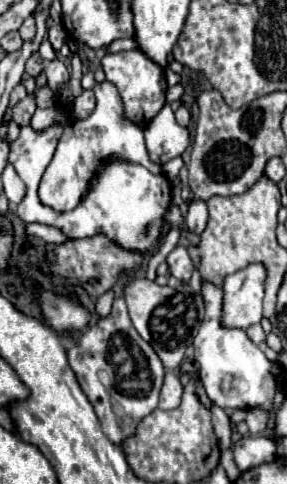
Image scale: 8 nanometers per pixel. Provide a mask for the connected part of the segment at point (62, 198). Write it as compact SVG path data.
M105 80L105 82L97 84L93 90L95 90L95 98L97 98L95 110L85 120L67 124L67 128L59 140L55 158L51 160L51 164L47 168L45 184L39 186L39 200L43 204L51 206L55 212L69 212L81 202L81 198L87 194L87 190L91 186L97 166L101 162L105 162L105 158L109 158L109 156L119 156L127 162L143 164L153 174L161 174L161 166L155 162L149 162L149 154L145 150L145 140L143 140L143 128L139 124L127 120L117 88Z

